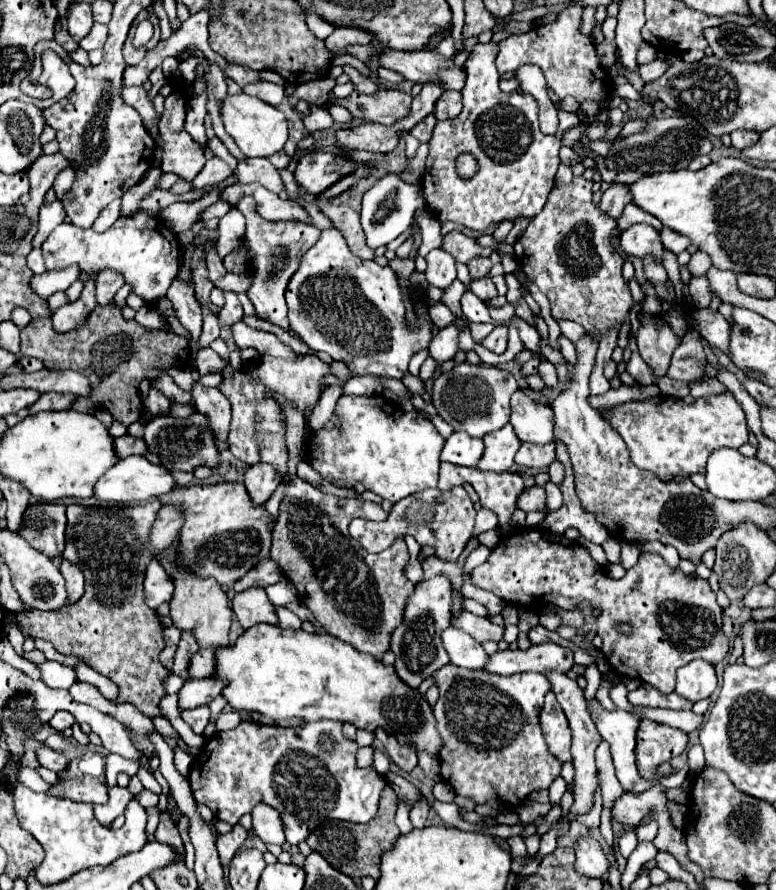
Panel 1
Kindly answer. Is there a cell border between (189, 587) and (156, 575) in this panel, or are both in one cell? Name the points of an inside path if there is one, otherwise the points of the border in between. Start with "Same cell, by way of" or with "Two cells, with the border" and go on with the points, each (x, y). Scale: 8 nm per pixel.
Two cells, with the border (159, 559), (175, 586), (170, 603)

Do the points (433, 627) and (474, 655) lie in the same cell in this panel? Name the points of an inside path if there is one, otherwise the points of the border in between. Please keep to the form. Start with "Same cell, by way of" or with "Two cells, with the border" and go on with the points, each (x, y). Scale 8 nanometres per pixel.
Two cells, with the border (450, 663), (450, 657), (448, 656), (446, 649), (444, 648), (441, 635), (444, 633), (444, 630), (447, 630), (451, 625)

